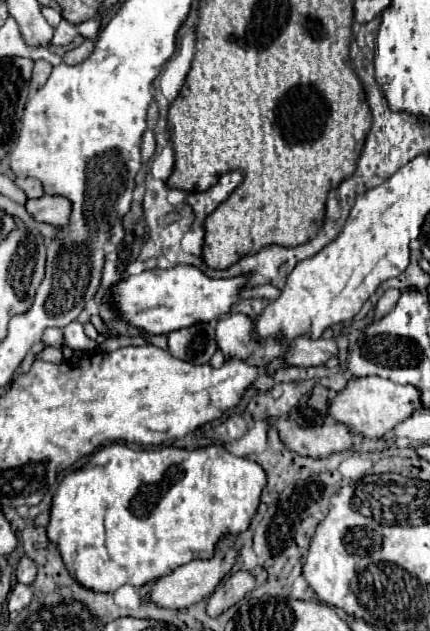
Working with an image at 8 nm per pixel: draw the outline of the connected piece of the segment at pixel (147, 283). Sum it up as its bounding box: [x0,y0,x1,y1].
[113,265,249,335]

